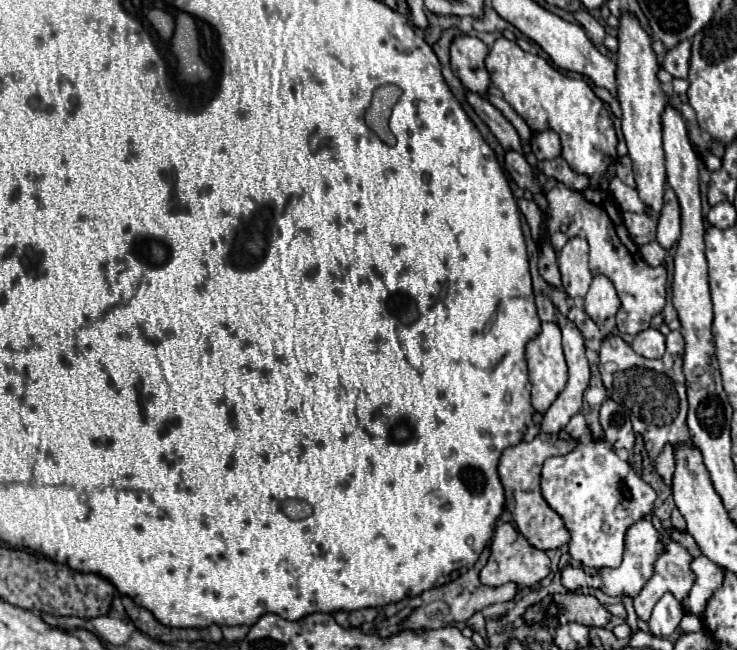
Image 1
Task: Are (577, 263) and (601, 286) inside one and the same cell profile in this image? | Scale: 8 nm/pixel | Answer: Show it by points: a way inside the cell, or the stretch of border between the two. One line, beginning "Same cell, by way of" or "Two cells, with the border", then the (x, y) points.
Two cells, with the border (581, 299), (583, 297), (586, 297), (586, 294), (590, 289), (590, 284), (592, 283), (593, 276)

